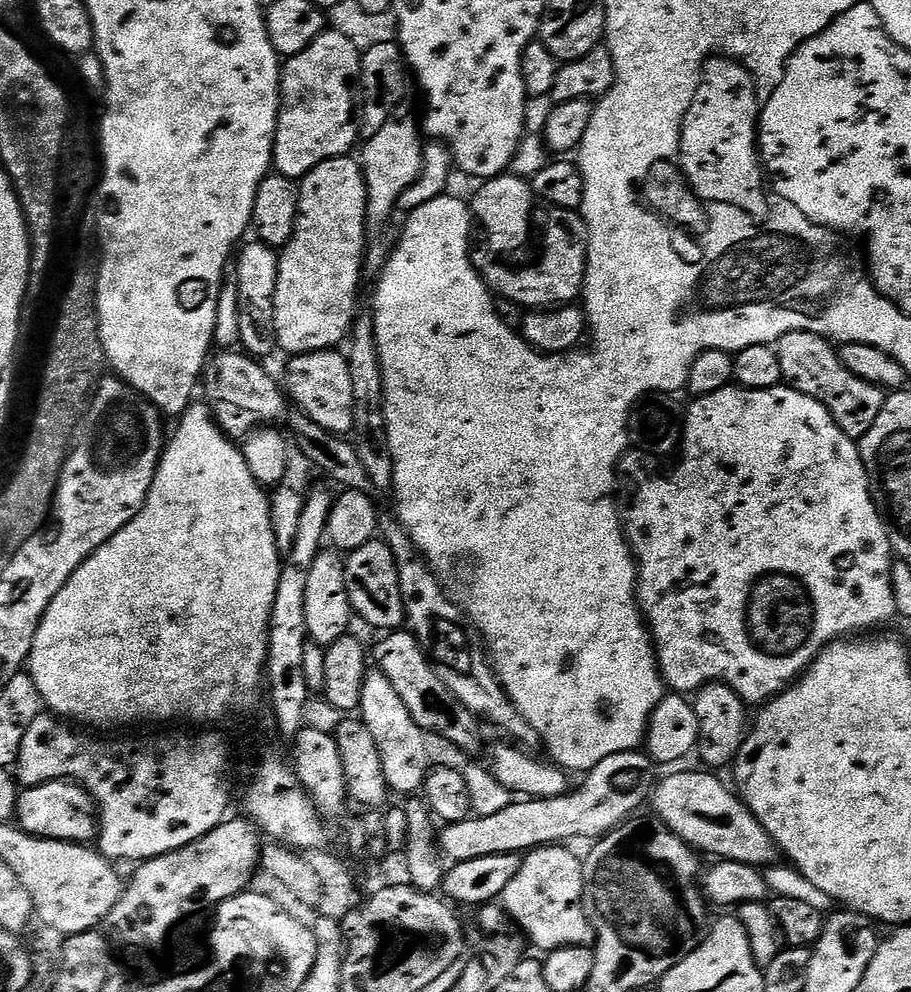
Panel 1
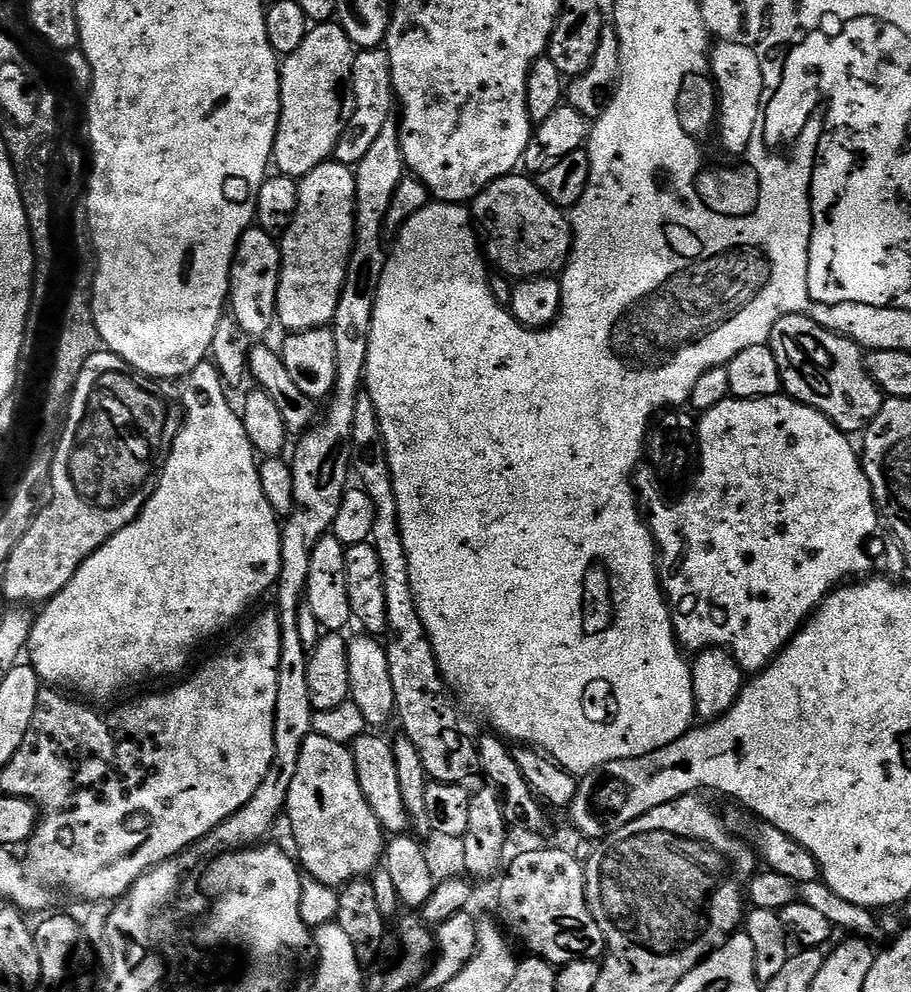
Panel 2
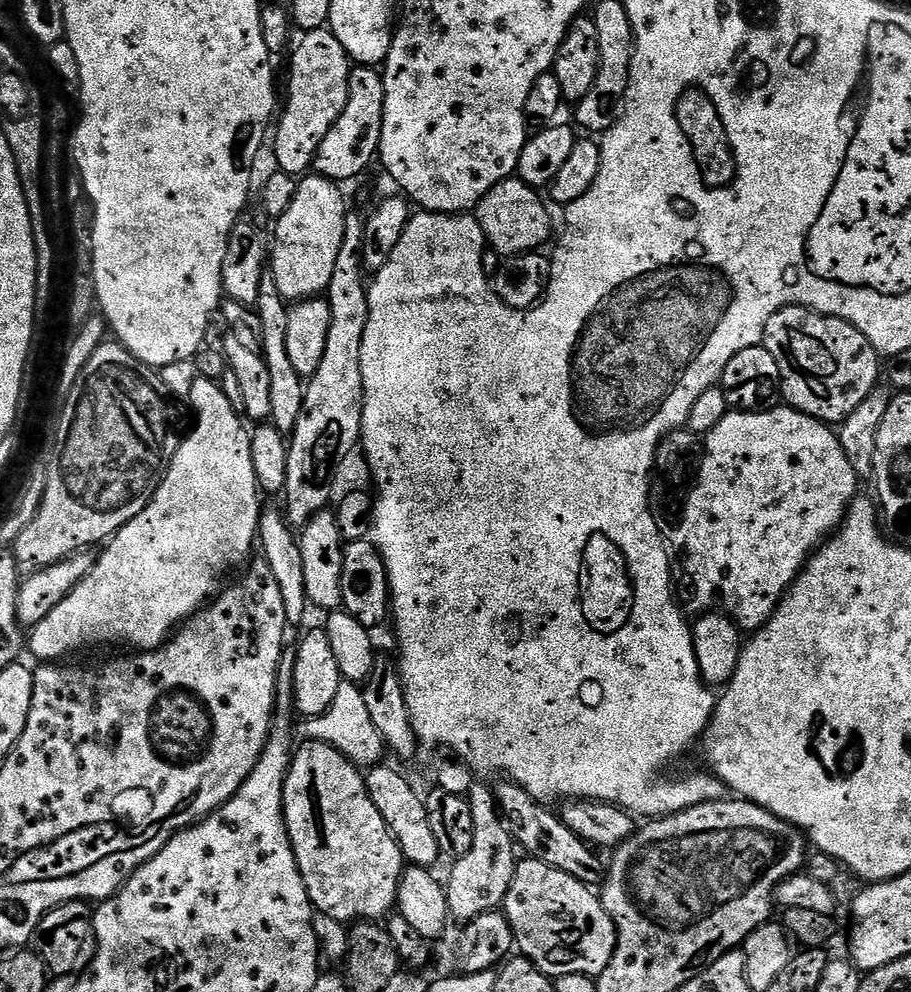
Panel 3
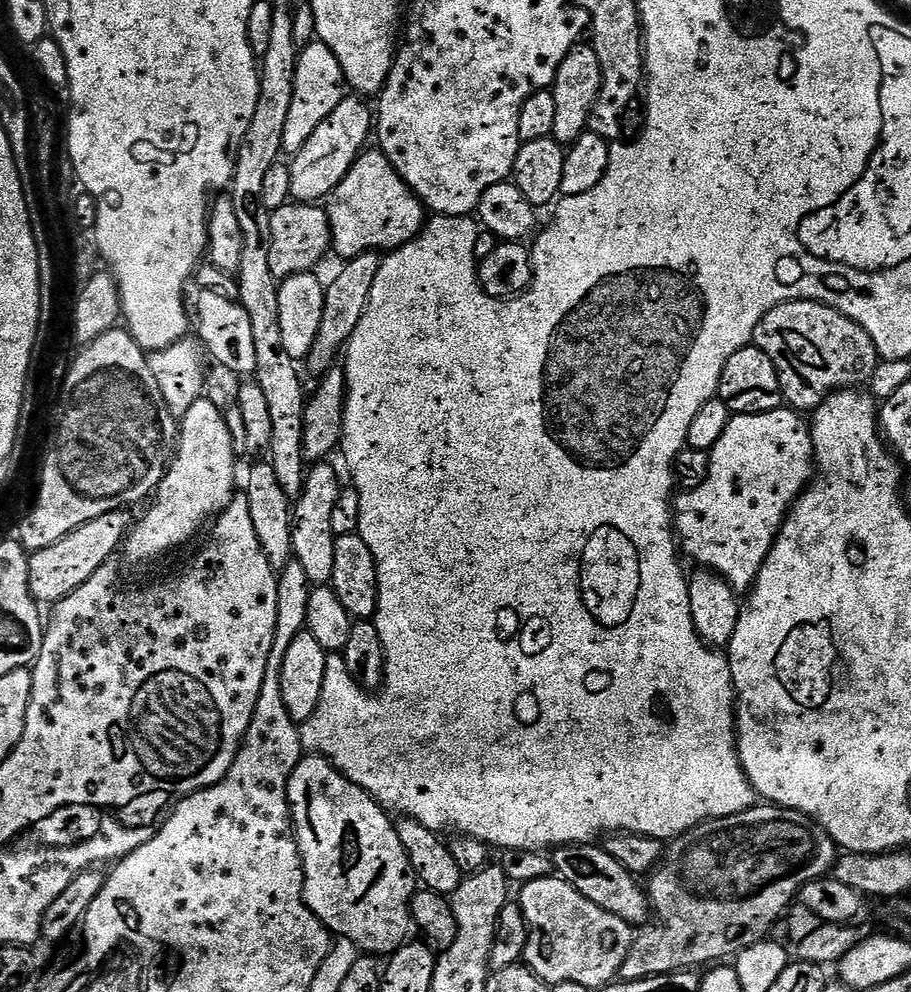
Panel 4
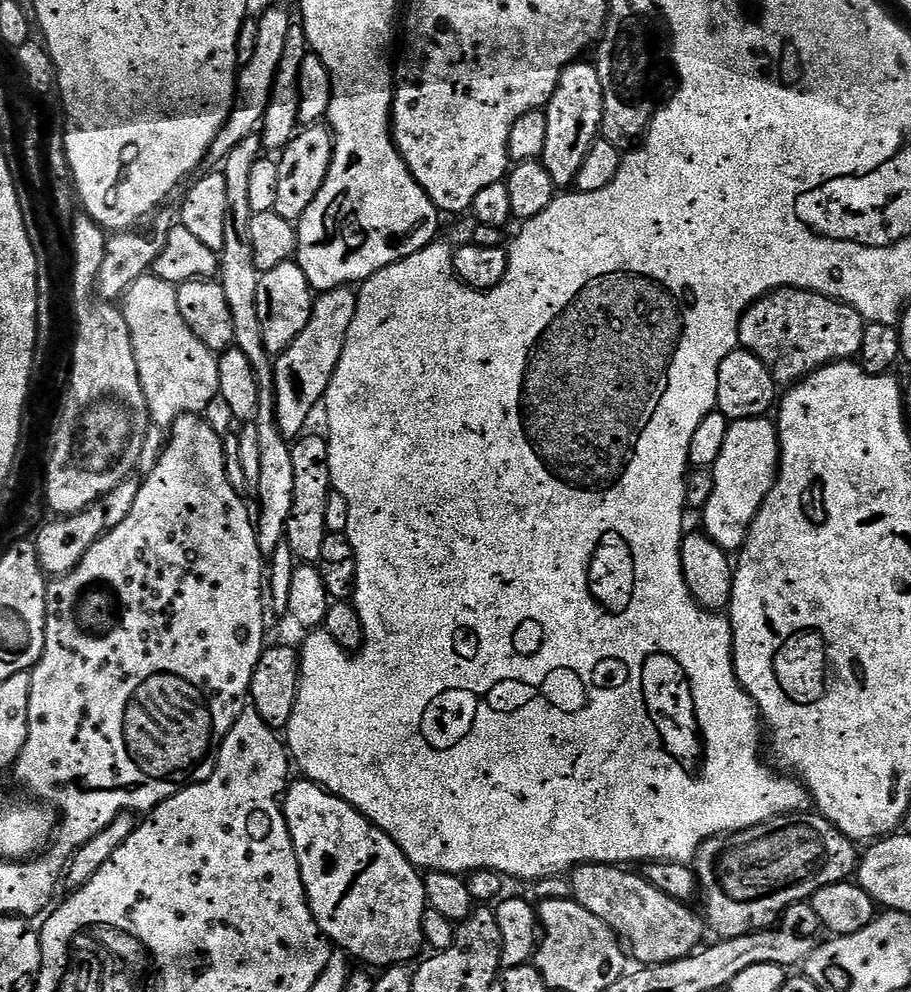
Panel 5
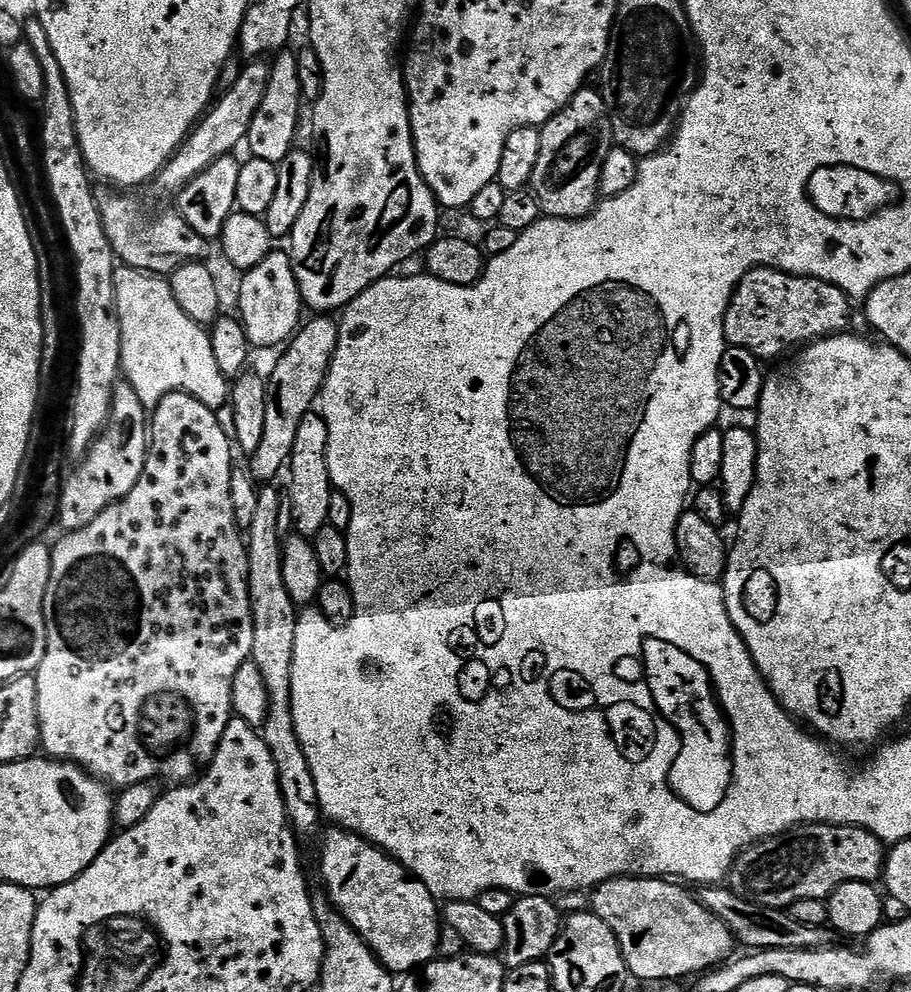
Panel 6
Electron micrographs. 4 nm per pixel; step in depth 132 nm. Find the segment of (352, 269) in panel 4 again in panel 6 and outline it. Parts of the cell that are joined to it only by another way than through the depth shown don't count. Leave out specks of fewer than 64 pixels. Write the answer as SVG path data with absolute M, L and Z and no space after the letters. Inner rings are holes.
M316 314L311 318L313 320L305 319L301 323L296 335L279 353L280 361L273 366L272 373L267 373L266 423L262 429L262 442L259 443L258 450L250 456L250 475L253 481L272 482L279 472L281 475L285 471L292 455L294 437L298 435L298 425L306 413L313 411L332 355L338 346L339 323L328 314Z

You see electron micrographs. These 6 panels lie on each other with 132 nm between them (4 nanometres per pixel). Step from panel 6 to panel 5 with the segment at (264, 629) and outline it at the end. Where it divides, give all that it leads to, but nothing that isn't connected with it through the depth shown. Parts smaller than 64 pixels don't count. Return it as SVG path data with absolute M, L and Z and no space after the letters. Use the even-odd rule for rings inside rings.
M259 135L246 138L246 142L234 146L234 150L224 159L222 171L226 178L226 242L224 251L219 253L220 274L218 283L222 290L226 290L226 302L230 305L230 312L234 318L235 347L250 358L250 366L256 372L258 386L260 387L260 409L256 412L255 425L258 430L258 454L261 455L260 479L260 516L258 512L258 523L256 524L256 537L258 546L266 558L271 558L274 550L278 550L278 542L286 539L288 534L288 523L290 522L290 510L294 510L294 458L292 457L292 444L289 437L282 434L280 422L276 414L276 378L274 375L274 364L270 359L270 353L264 349L264 327L260 321L260 307L258 306L258 282L261 272L254 262L254 241L250 239L250 222L254 213L250 210L250 174L254 166L262 159L262 141Z

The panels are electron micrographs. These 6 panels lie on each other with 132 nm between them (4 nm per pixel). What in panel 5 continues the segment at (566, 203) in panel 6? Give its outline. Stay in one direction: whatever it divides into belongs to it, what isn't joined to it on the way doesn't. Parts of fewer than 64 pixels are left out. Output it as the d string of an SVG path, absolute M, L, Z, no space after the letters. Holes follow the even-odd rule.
M580 58L566 65L546 105L546 150L542 157L544 169L557 189L568 190L575 185L578 170L582 170L582 162L586 162L586 154L590 154L590 146L594 146L600 136L603 109L602 78L595 63L587 64Z

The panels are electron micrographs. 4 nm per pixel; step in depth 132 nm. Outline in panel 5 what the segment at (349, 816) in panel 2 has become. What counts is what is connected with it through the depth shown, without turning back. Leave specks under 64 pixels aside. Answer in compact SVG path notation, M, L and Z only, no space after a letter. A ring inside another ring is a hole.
M307 778L293 779L288 785L288 790L284 794L284 817L288 823L288 829L292 835L292 845L296 851L298 858L298 866L302 874L302 882L304 883L304 893L308 895L308 905L312 911L312 916L316 923L320 925L320 931L328 937L329 941L337 949L343 950L349 957L361 960L364 964L373 964L379 970L387 970L393 966L407 965L407 960L412 960L416 956L419 948L425 947L424 931L422 930L422 922L424 921L424 913L428 911L428 895L424 889L424 876L418 871L412 863L406 858L406 854L402 854L402 850L398 847L390 837L378 826L374 826L368 821L364 815L354 806L350 806L350 802L346 802L342 798L338 798L334 794L330 794L313 780Z

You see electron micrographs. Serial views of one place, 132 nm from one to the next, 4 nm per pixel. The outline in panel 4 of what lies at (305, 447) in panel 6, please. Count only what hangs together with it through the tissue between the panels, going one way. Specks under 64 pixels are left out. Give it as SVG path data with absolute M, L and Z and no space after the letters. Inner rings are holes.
M316 462L307 469L304 491L294 504L292 518L292 555L306 570L309 585L328 586L334 574L334 542L336 535L330 530L330 517L342 487L340 476L332 462Z

